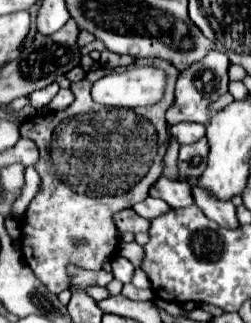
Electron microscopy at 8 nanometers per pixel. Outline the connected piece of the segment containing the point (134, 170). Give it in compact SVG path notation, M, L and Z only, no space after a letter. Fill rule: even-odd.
M154 58L152 64L164 70L168 76L162 100L152 106L126 110L96 104L90 96L90 88L98 78L108 74L106 68L100 68L88 72L80 82L72 82L76 100L66 110L38 114L20 124L20 136L36 142L40 150L40 158L34 168L42 178L42 188L24 214L22 240L30 246L28 250L32 254L32 258L28 258L28 266L54 294L68 288L70 280L66 276L66 264L78 264L86 270L100 270L112 256L118 254L120 234L112 214L142 202L148 196L150 186L162 176L168 146L168 124L164 120L164 112L174 102L174 80L178 78L178 70L160 58ZM148 122L154 126L154 132L148 132ZM96 156L100 156L100 160L104 156L108 166L102 168L98 178L94 178L90 172L82 174L86 168L84 162L88 162L90 170L98 168L94 164ZM76 178L80 178L78 186L74 184ZM94 180L96 192L88 194L90 188L94 188Z

